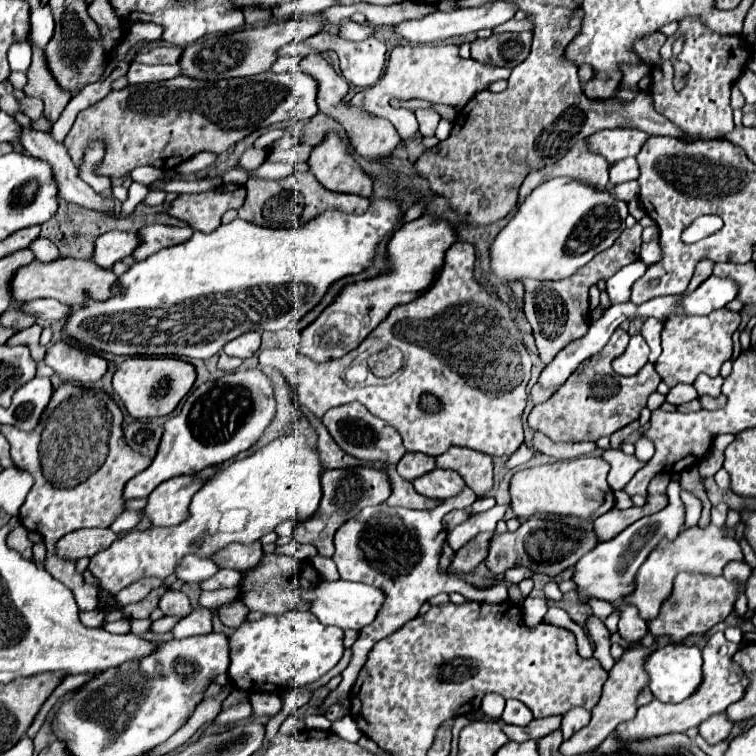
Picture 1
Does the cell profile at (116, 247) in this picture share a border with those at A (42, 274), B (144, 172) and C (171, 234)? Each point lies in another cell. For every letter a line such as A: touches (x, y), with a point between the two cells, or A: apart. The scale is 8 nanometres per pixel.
A: touches (100, 265)
B: apart
C: touches (141, 242)

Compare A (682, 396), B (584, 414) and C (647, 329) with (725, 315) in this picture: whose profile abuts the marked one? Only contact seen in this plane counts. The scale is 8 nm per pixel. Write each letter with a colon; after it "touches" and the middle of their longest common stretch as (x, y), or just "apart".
A: touches (681, 383)
B: touches (656, 372)
C: touches (660, 342)

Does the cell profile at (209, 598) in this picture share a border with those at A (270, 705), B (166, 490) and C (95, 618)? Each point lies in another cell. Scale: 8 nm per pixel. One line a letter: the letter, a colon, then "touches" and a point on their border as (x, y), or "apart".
A: apart
B: apart
C: apart

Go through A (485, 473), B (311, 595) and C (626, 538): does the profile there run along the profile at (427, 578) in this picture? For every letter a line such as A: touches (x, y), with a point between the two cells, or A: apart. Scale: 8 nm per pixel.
A: touches (472, 491)
B: touches (374, 587)
C: apart

